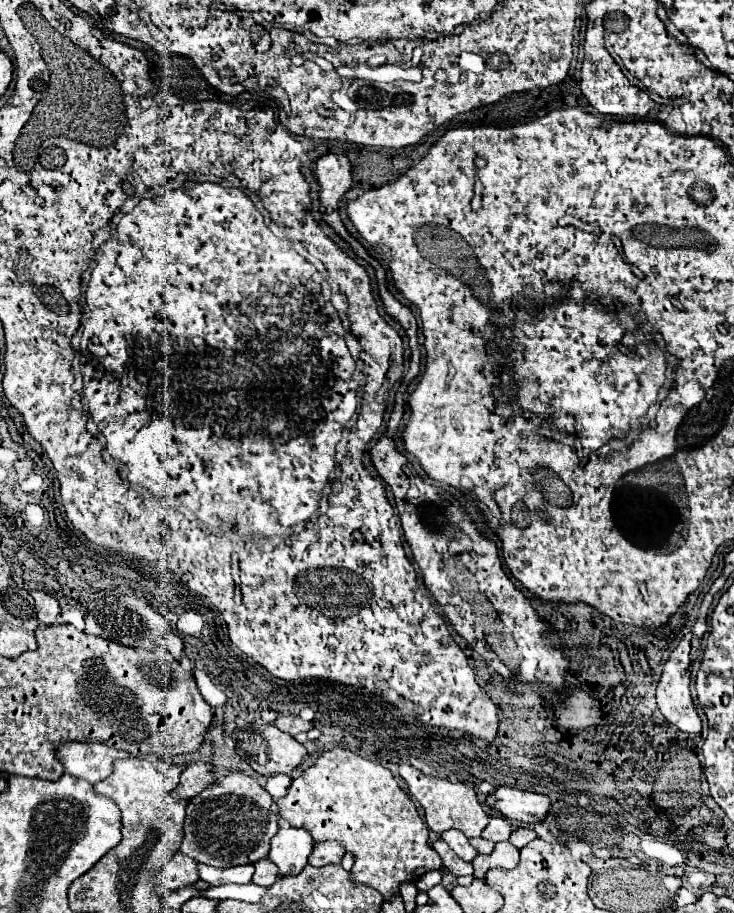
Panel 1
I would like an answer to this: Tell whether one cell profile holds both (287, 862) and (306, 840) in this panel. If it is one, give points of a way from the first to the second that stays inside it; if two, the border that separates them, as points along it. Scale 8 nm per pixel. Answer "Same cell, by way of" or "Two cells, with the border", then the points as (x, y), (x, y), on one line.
Same cell, by way of (298, 850)

